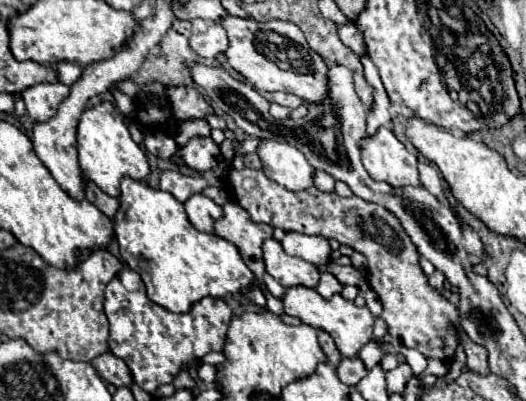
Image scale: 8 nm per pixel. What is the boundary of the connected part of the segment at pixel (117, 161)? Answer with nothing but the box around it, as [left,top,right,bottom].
[77,102,149,198]

